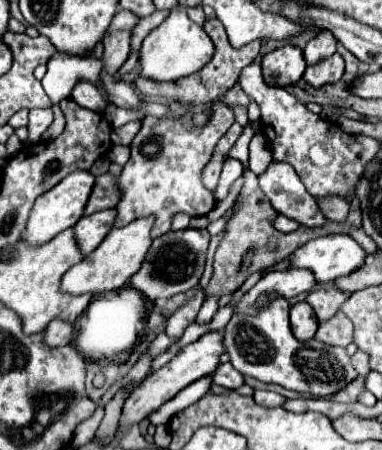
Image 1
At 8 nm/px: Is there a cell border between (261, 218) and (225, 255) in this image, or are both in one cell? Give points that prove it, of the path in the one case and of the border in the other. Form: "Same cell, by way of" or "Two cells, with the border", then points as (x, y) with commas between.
Same cell, by way of (247, 236)

